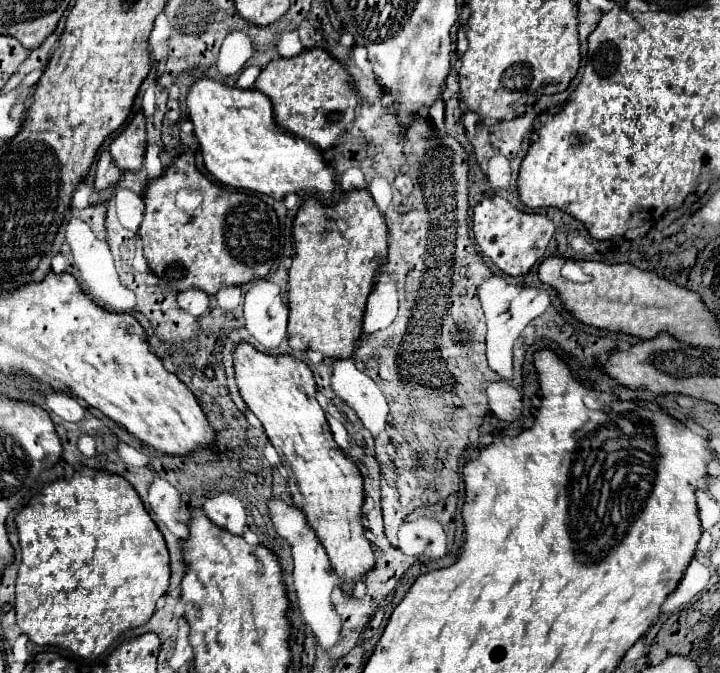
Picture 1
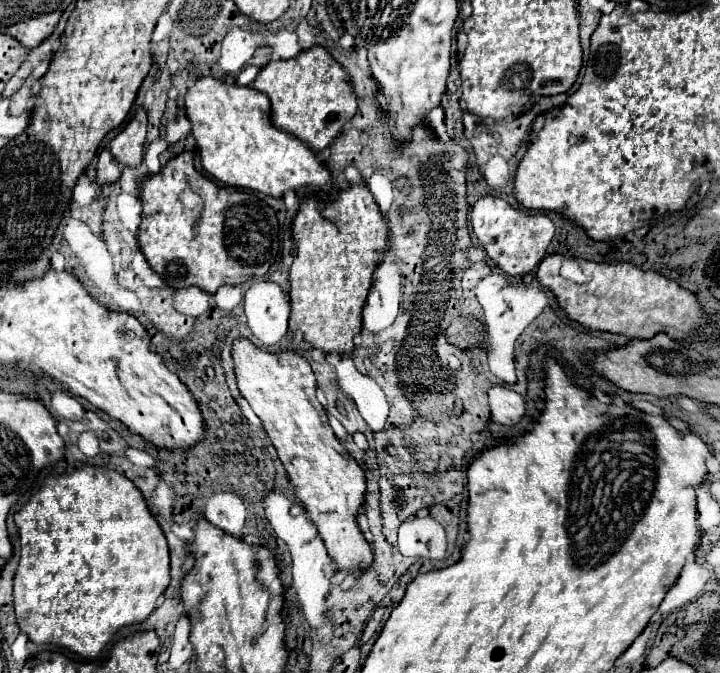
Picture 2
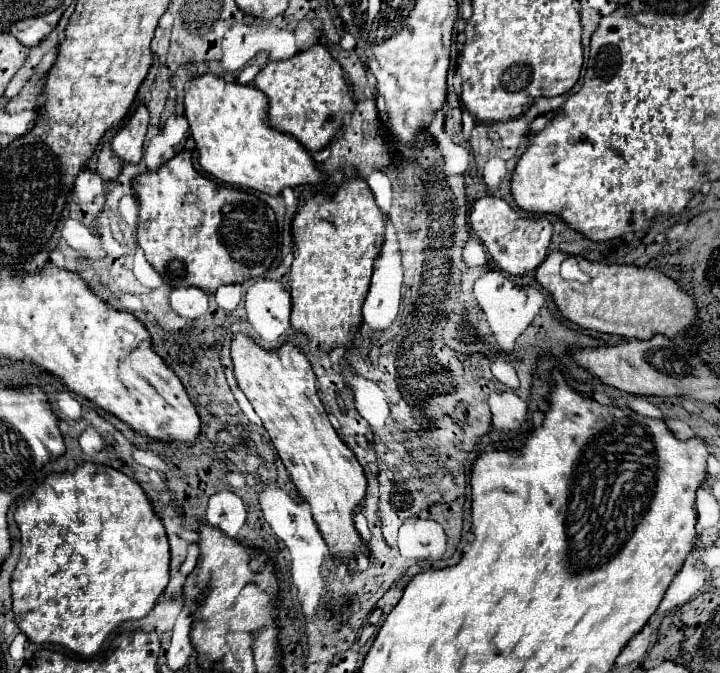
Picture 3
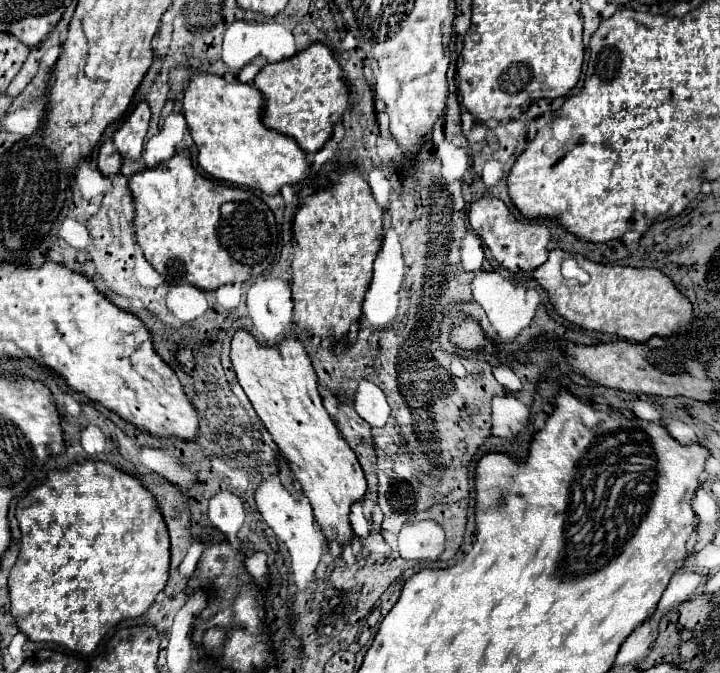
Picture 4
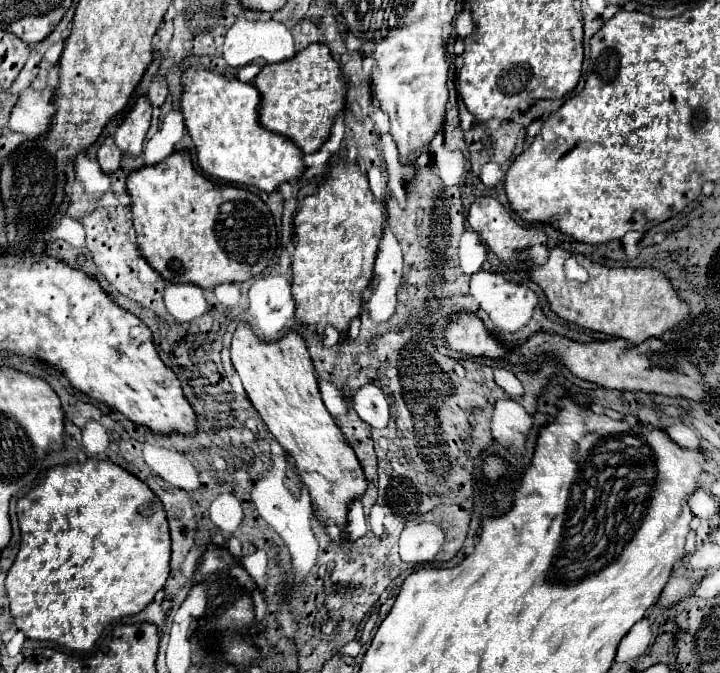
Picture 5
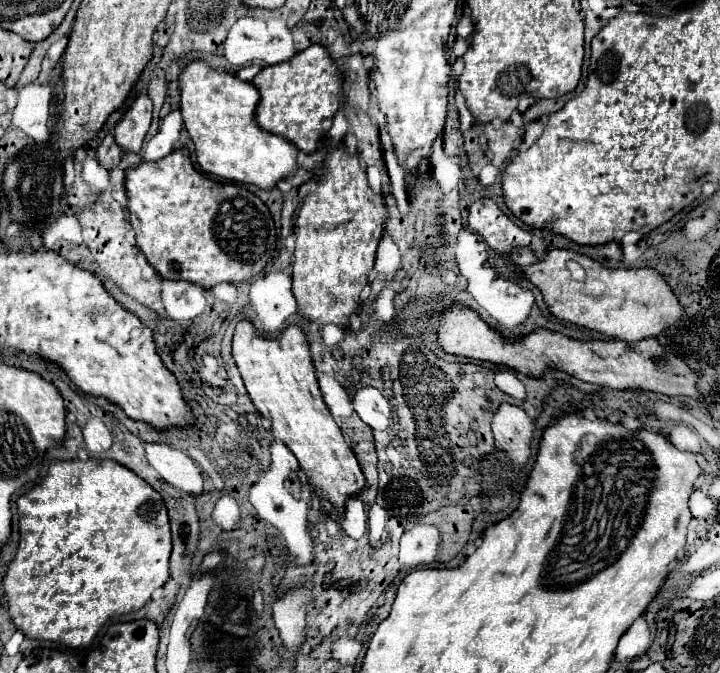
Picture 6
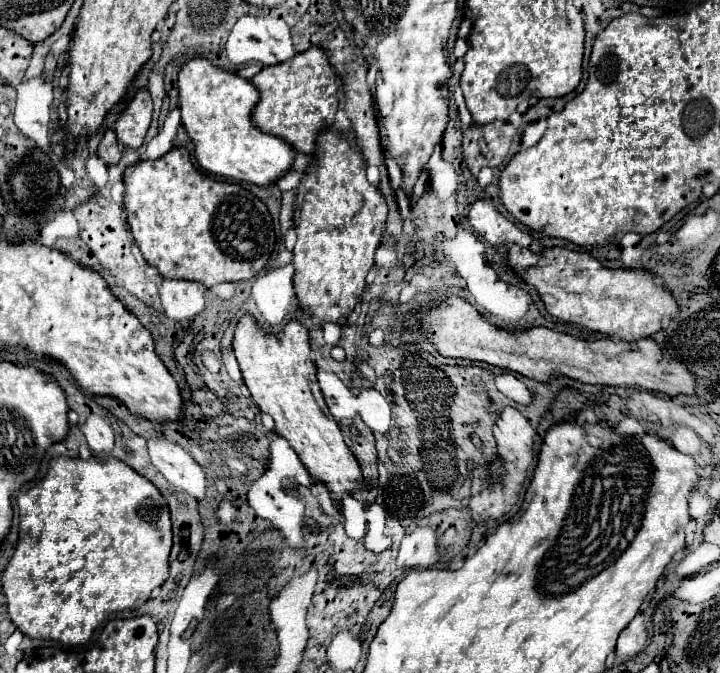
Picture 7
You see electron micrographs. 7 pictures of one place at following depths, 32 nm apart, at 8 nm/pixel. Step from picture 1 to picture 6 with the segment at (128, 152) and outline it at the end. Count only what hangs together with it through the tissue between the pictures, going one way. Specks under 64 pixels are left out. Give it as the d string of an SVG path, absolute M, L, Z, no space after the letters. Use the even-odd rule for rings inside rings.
M144 92L138 94L138 98L128 106L128 110L114 128L114 136L120 148L126 152L140 152L144 136L150 128L150 120L152 120L152 100Z

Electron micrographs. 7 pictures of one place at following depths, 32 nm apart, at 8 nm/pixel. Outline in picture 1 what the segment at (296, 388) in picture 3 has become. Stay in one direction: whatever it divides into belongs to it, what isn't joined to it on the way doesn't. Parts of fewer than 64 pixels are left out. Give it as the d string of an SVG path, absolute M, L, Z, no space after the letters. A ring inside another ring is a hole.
M240 342L234 348L234 370L236 370L236 382L238 382L238 390L242 398L262 422L272 446L276 448L282 460L282 466L288 472L288 486L292 492L292 500L300 510L304 510L308 524L314 528L316 536L324 544L334 572L340 574L344 582L362 580L362 576L370 572L374 566L372 544L366 540L364 526L360 520L362 504L364 504L364 478L356 462L348 458L342 452L342 448L334 442L332 430L326 422L326 414L316 400L316 382L314 382L314 374L310 366L290 354L270 356L270 354L258 352L248 342Z

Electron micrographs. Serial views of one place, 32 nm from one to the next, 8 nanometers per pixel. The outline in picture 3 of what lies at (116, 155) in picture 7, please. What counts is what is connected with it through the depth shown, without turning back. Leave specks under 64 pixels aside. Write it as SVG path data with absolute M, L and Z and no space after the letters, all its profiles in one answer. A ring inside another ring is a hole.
M104 144L100 154L98 154L98 174L104 178L104 180L114 180L118 174L120 174L120 158L112 152L112 146L110 144Z

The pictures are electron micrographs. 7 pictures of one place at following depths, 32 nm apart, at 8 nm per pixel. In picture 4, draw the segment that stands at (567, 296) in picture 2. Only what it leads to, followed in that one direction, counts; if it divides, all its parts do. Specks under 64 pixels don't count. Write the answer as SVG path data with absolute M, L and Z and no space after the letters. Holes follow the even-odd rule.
M556 248L544 266L534 268L534 280L546 290L554 310L572 324L586 330L614 334L630 342L646 342L652 336L670 336L678 326L692 318L692 304L680 296L670 278L654 268L632 266L604 266L580 256L580 266L590 274L588 284L566 280L560 272L562 260L570 254Z

